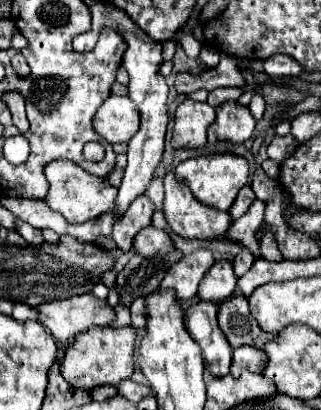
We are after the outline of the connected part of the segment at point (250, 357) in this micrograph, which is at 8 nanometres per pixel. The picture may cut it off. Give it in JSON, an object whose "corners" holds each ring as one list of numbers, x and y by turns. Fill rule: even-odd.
{"corners":[[235,348,233,350,233,362,231,362,231,374,235,378,239,378,239,374,243,370,249,370,249,372,257,372,261,374,267,366,267,356,263,350,259,348]]}

